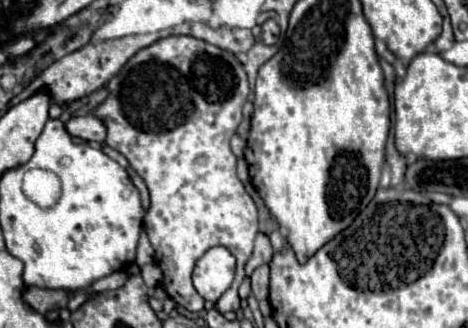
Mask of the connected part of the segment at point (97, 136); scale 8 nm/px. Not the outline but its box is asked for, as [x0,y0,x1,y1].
[67,115,107,143]

